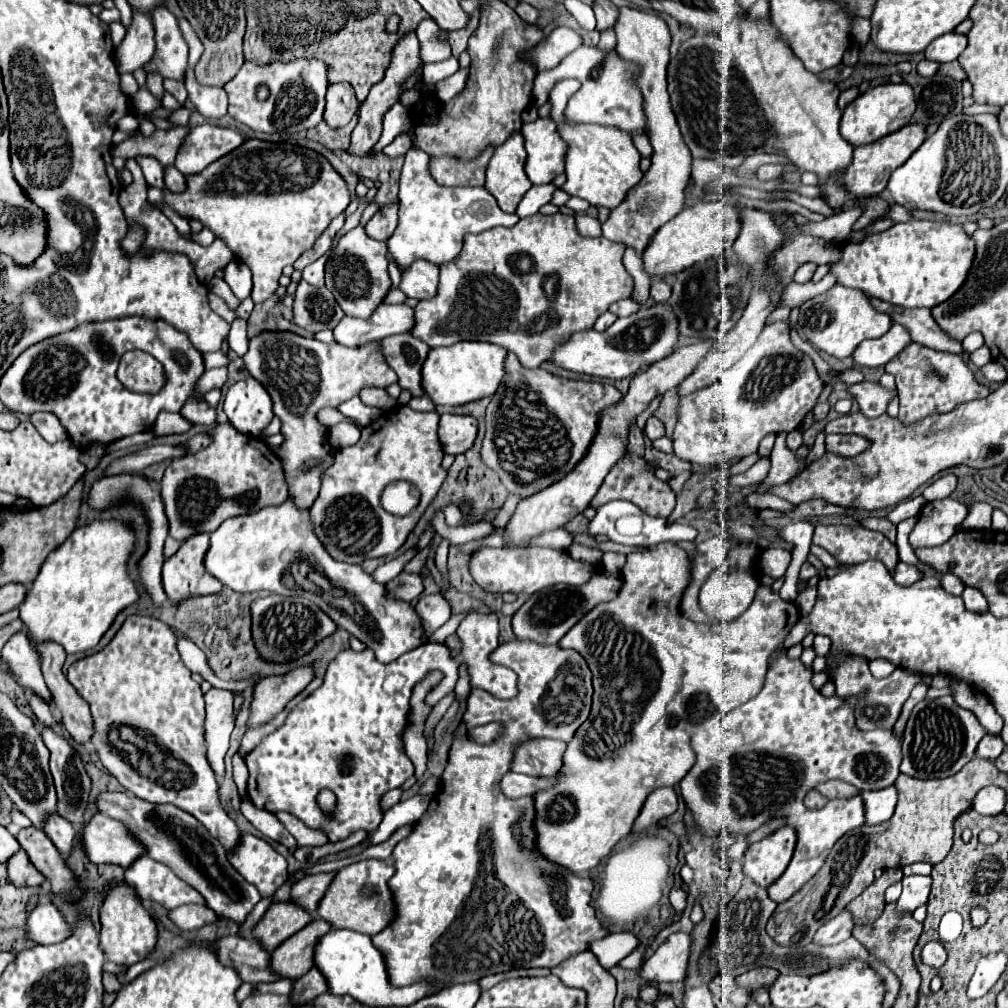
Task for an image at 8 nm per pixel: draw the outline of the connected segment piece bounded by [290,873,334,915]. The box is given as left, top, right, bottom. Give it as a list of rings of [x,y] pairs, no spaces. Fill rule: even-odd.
[[[318,873],[318,875],[306,875],[298,883],[292,885],[290,901],[302,909],[306,909],[310,915],[316,913],[318,901],[322,899],[326,887],[330,885],[334,873]]]

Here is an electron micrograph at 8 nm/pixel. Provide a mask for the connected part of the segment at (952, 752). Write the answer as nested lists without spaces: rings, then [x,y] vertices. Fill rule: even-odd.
[[[952,697],[924,699],[920,701],[908,719],[902,735],[902,763],[900,771],[916,779],[944,779],[956,775],[976,751],[976,745],[986,735],[976,715],[956,705]]]

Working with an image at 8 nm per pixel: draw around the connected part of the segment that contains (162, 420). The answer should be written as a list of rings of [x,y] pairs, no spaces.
[[[162,411],[152,427],[154,435],[172,435],[186,433],[190,429],[190,423],[184,421],[180,413],[166,413]]]

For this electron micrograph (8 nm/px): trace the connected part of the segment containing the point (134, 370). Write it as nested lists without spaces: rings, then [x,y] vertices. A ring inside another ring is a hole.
[[[128,351],[120,359],[117,377],[134,393],[158,393],[166,385],[164,367],[150,354]]]

